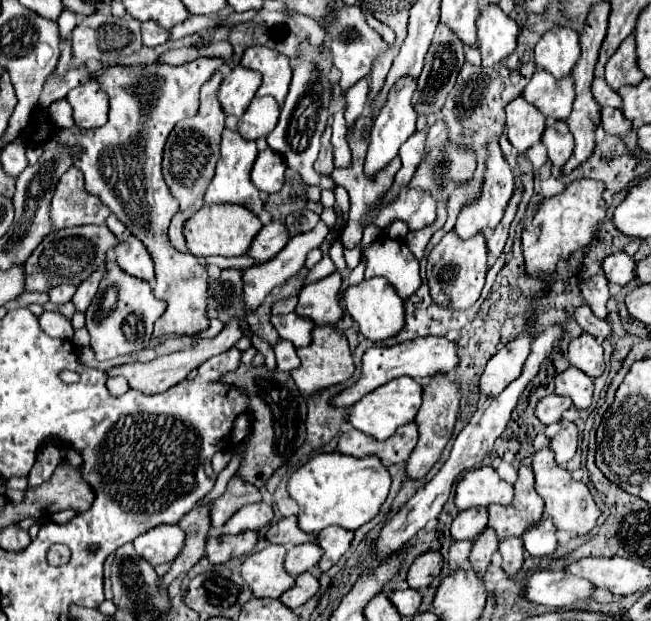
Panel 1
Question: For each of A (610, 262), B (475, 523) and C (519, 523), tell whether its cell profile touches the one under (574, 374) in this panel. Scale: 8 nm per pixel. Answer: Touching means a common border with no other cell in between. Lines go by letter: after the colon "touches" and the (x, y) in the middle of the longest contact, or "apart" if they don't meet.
A: apart
B: apart
C: apart

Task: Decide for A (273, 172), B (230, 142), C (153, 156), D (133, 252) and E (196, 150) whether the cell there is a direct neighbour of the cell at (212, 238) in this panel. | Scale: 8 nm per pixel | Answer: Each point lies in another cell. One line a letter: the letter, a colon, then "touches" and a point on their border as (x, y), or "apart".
A: apart
B: touches (233, 203)
C: touches (195, 256)
D: apart
E: touches (184, 225)

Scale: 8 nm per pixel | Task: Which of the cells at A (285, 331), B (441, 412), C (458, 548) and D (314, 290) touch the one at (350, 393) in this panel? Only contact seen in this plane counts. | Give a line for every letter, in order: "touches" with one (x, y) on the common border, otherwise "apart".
A: apart
B: touches (439, 372)
C: apart
D: apart

